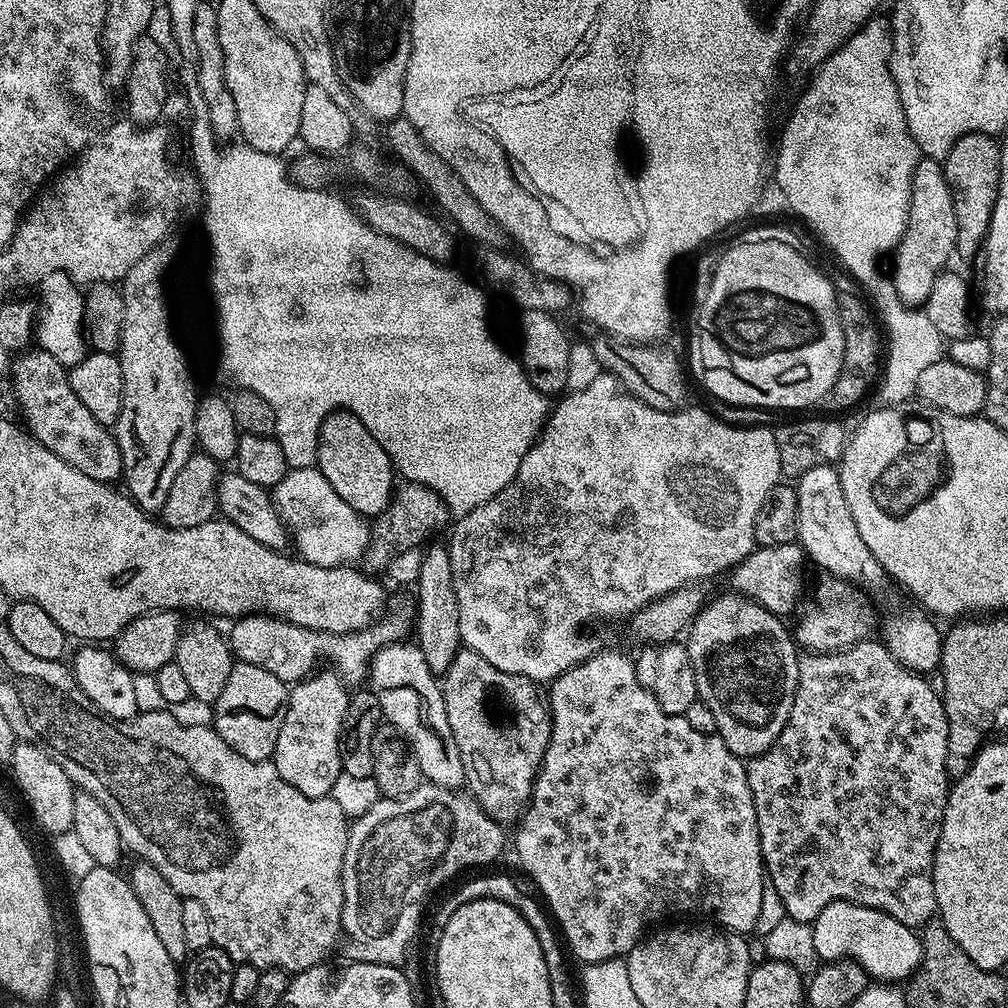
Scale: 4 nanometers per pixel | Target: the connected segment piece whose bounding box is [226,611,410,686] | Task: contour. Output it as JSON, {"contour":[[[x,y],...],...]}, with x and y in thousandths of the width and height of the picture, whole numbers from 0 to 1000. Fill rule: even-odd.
{"contour":[[[389,607],[378,610],[373,618],[354,627],[344,627],[332,631],[326,627],[316,627],[290,619],[265,609],[247,609],[229,616],[230,624],[225,624],[224,634],[231,652],[237,658],[260,661],[260,665],[268,665],[272,673],[280,678],[293,681],[299,675],[314,666],[317,654],[326,655],[328,662],[342,680],[350,681],[367,667],[369,650],[383,639],[391,639],[402,634],[407,627],[407,611],[401,607]]]}

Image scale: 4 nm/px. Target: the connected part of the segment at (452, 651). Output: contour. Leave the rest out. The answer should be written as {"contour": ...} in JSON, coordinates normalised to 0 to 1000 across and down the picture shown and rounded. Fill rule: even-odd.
{"contour":[[[429,538],[420,545],[418,568],[411,578],[413,611],[411,607],[411,635],[423,653],[423,661],[431,669],[439,669],[452,650],[458,646],[456,602],[450,589],[450,565],[446,565],[446,550],[439,539]],[[426,543],[426,544],[425,544]],[[413,627],[413,631],[412,631]]]}

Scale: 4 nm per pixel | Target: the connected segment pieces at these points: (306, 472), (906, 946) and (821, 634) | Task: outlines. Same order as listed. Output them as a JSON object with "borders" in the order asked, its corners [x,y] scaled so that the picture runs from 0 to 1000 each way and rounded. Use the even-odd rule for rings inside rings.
{"borders":[[[[292,464],[268,488],[276,510],[286,521],[289,539],[294,540],[297,555],[312,562],[336,563],[360,553],[367,535],[367,520],[362,513],[335,494],[335,486],[323,478],[316,464]]],[[[825,893],[815,907],[805,916],[808,942],[811,946],[833,944],[829,946],[849,946],[861,944],[859,959],[862,969],[873,974],[900,973],[913,957],[917,945],[914,930],[906,922],[891,915],[883,907],[848,897],[842,893]]],[[[818,570],[817,575],[810,579],[806,587],[806,599],[798,604],[795,602],[794,616],[788,619],[788,634],[799,648],[833,647],[837,643],[844,643],[853,635],[860,635],[870,626],[869,607],[861,596],[862,588],[856,583],[849,582],[830,571]]]]}

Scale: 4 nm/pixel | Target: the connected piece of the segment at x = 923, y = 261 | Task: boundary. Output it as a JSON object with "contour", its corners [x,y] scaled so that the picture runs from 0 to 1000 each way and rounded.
{"contour":[[[914,158],[905,178],[901,219],[884,255],[885,266],[883,262],[885,283],[889,285],[895,301],[913,304],[921,297],[927,280],[933,275],[933,271],[938,269],[939,262],[937,261],[940,258],[940,250],[942,254],[942,243],[947,237],[946,200],[934,160]]]}

